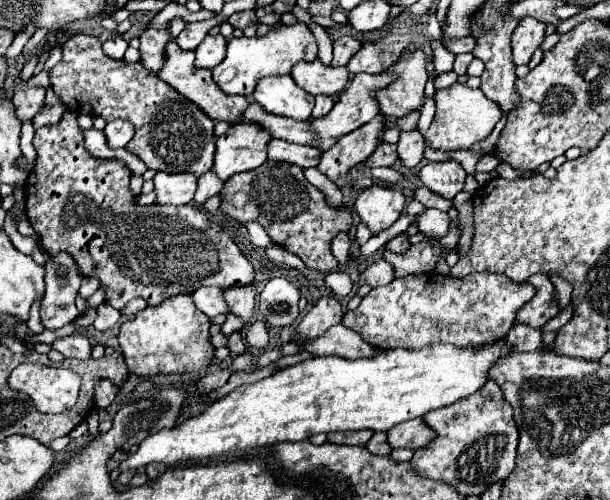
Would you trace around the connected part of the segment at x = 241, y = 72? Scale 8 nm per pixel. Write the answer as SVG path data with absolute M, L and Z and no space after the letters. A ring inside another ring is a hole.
M302 22L292 26L276 26L262 38L232 38L228 42L226 58L212 70L214 82L220 86L220 90L230 90L226 94L240 94L244 98L252 96L252 90L256 82L264 76L276 76L276 74L290 74L292 66L300 60L312 62L316 60L316 40L310 28Z

